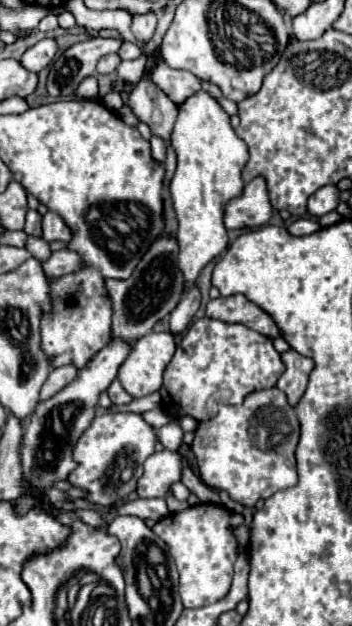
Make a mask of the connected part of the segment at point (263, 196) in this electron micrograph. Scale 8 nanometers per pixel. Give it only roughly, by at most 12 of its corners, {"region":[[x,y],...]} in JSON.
{"region":[[255,177],[225,205],[227,229],[271,219],[265,179]]}

